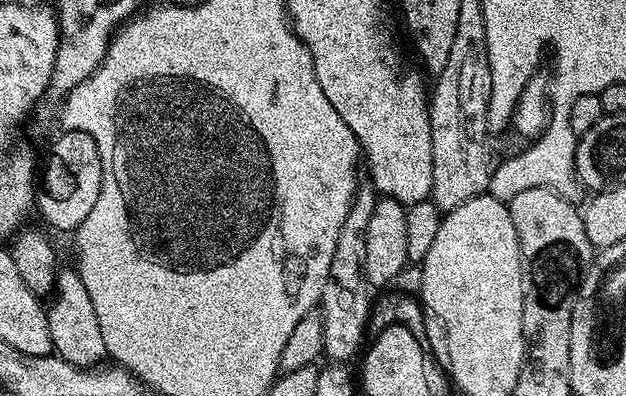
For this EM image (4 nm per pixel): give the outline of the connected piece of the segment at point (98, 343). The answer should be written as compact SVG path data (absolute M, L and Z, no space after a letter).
M58 270L51 298L47 303L47 325L51 329L53 351L63 361L76 367L96 367L106 358L103 332L99 329L99 317L95 317L95 305L91 305L87 285L83 285L76 270Z

